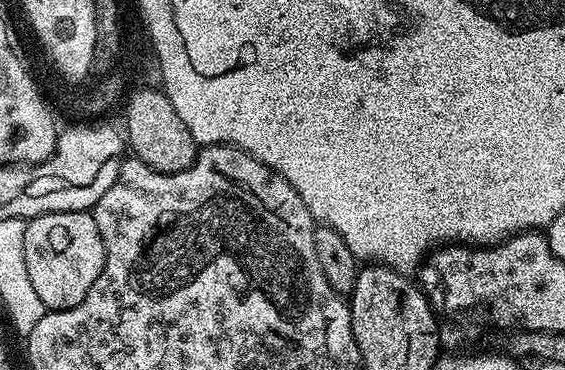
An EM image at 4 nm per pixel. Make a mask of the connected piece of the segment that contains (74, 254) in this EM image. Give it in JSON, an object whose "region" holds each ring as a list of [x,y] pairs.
{"region":[[[93,212],[45,213],[26,221],[24,267],[47,310],[76,307],[88,295],[92,283],[96,283],[105,262],[104,239],[100,239]]]}

